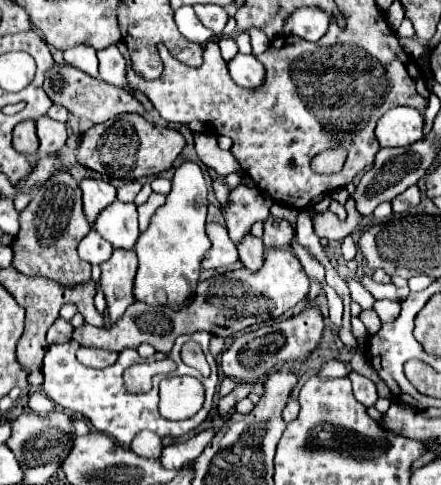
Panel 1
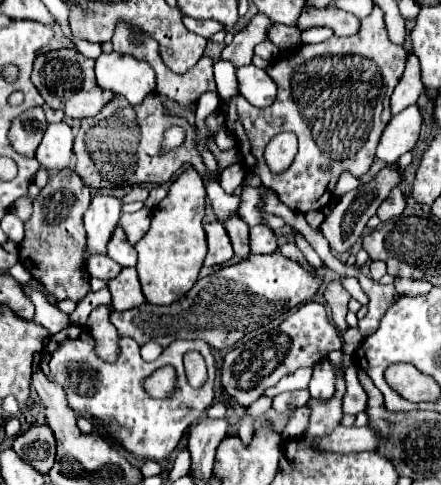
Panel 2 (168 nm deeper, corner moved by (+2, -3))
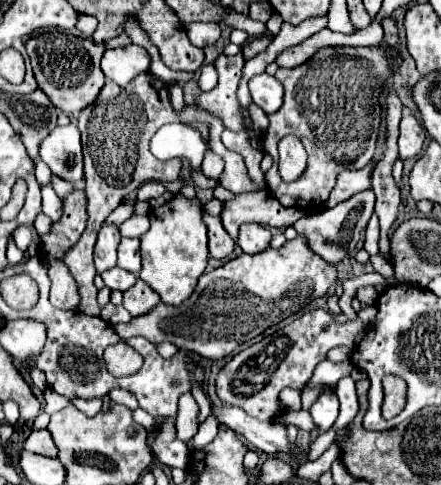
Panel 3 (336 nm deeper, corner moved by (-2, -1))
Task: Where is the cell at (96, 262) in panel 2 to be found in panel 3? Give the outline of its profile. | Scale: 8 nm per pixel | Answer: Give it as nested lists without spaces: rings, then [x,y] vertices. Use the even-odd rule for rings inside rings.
[[[114,267],[114,269],[108,269],[106,273],[100,275],[106,283],[108,289],[118,289],[118,291],[124,291],[124,289],[130,289],[134,283],[136,283],[136,275],[126,271],[126,269],[120,269],[120,267]]]

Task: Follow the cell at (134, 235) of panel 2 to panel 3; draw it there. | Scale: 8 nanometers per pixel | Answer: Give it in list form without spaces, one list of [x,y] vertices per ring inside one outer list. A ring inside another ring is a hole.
[[[134,215],[120,225],[120,235],[122,237],[140,237],[148,231],[148,225],[150,225],[148,215]]]

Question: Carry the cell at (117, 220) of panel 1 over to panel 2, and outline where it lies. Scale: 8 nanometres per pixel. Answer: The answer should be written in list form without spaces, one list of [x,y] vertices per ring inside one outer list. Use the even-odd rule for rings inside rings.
[[[118,227],[118,231],[114,231],[114,239],[110,239],[110,243],[108,243],[108,257],[114,259],[122,267],[134,267],[138,261],[136,249],[128,243],[122,227]]]

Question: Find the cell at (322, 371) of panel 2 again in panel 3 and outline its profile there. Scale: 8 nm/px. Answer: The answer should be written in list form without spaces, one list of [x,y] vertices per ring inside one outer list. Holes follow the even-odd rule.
[[[324,387],[322,389],[322,393],[318,395],[310,413],[312,413],[314,423],[318,425],[318,429],[312,431],[312,439],[316,439],[324,431],[328,431],[332,427],[332,423],[336,421],[336,417],[338,417],[338,399],[334,395],[334,387]]]

